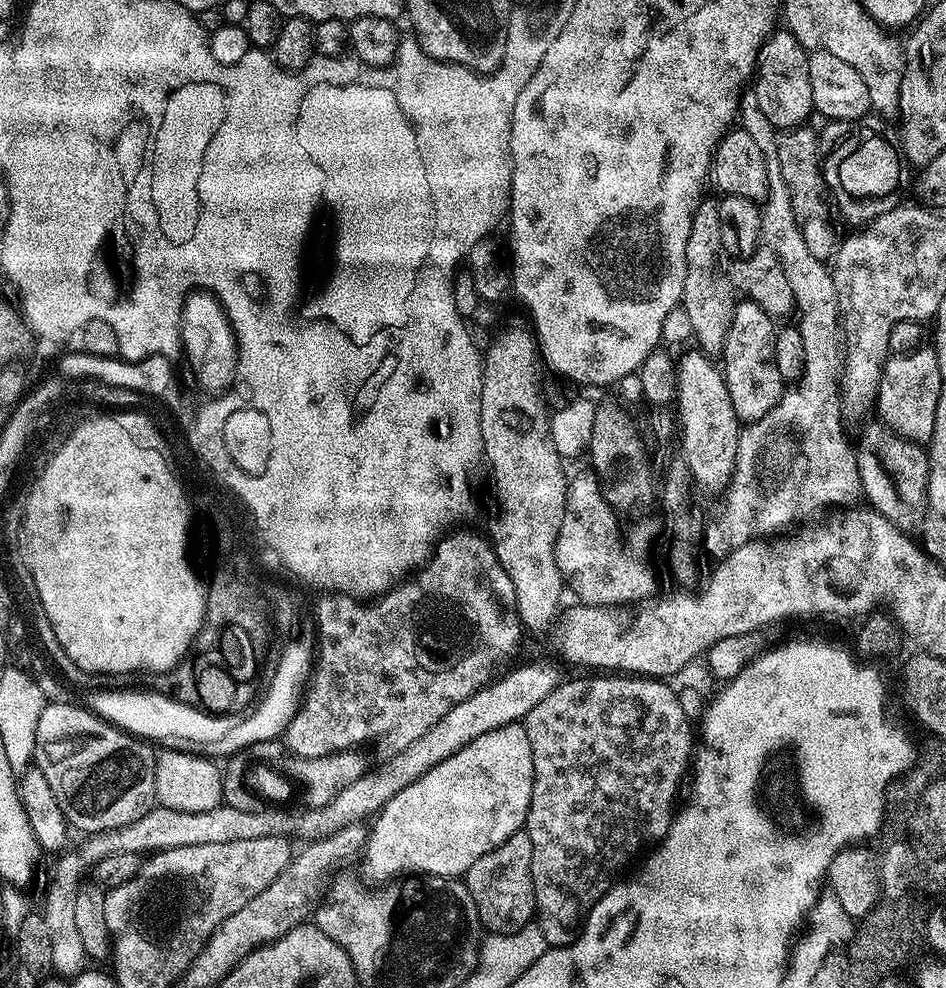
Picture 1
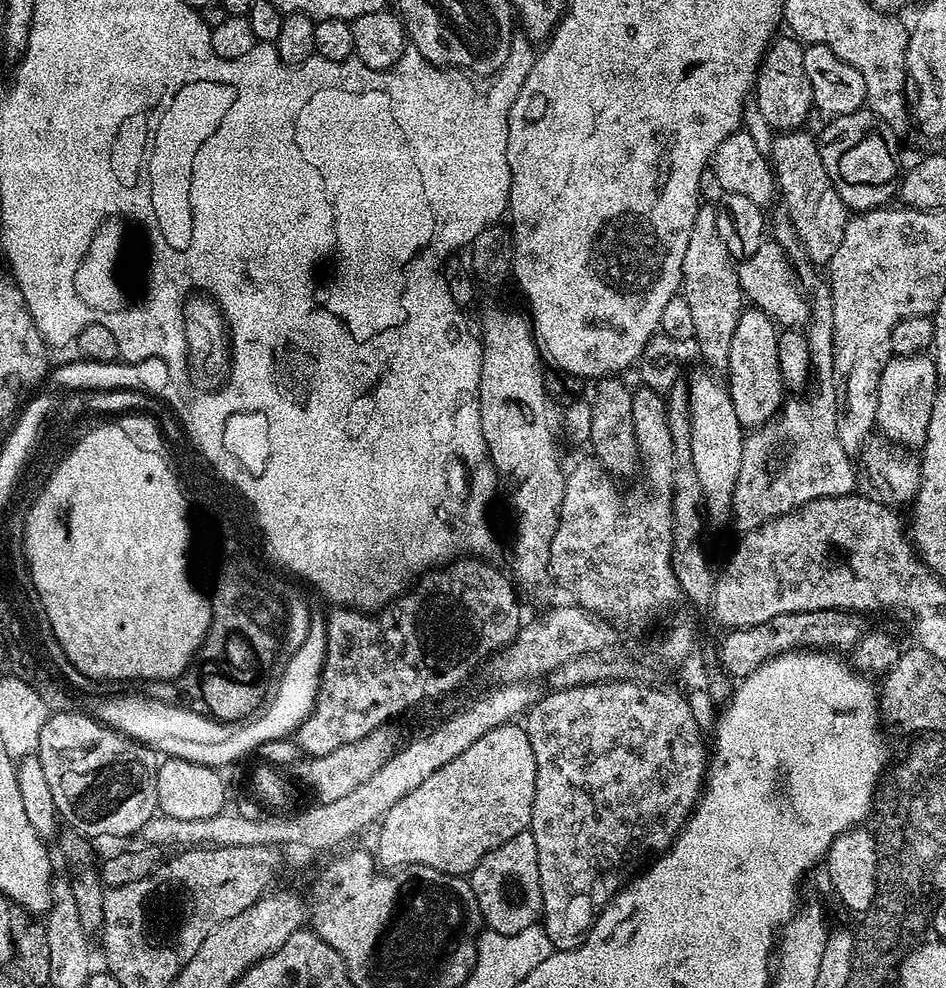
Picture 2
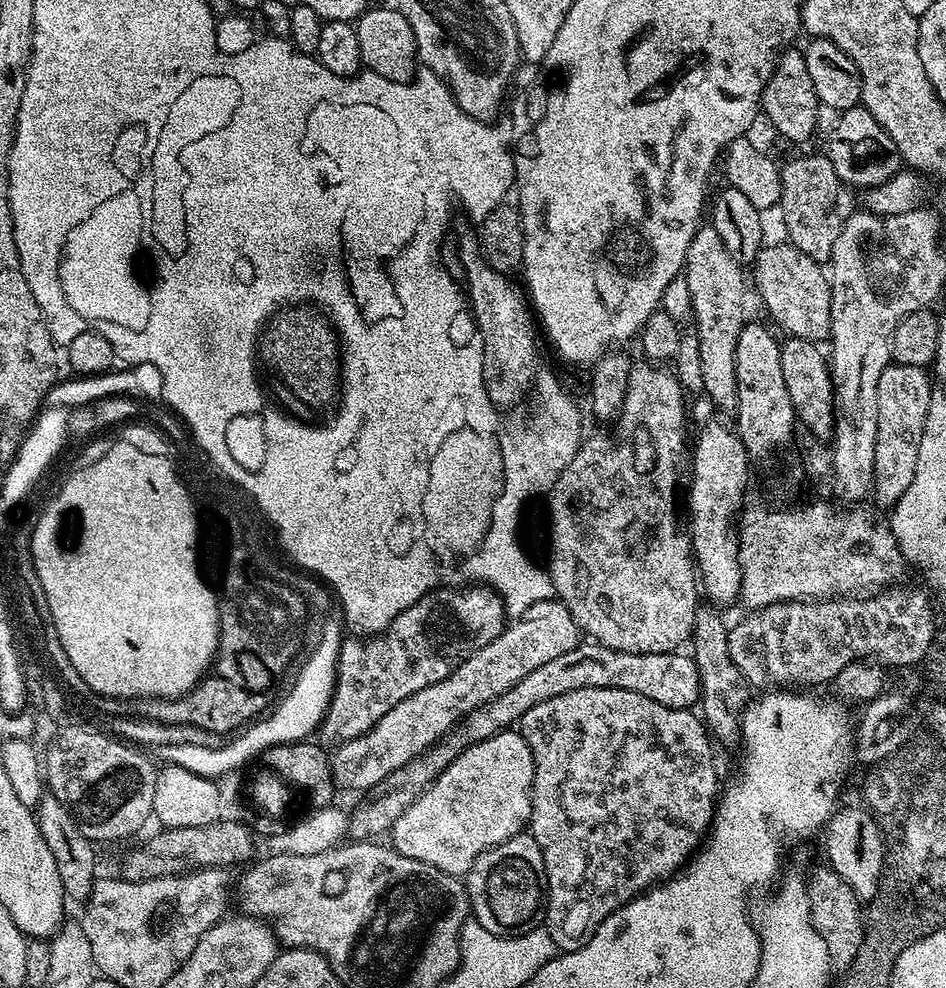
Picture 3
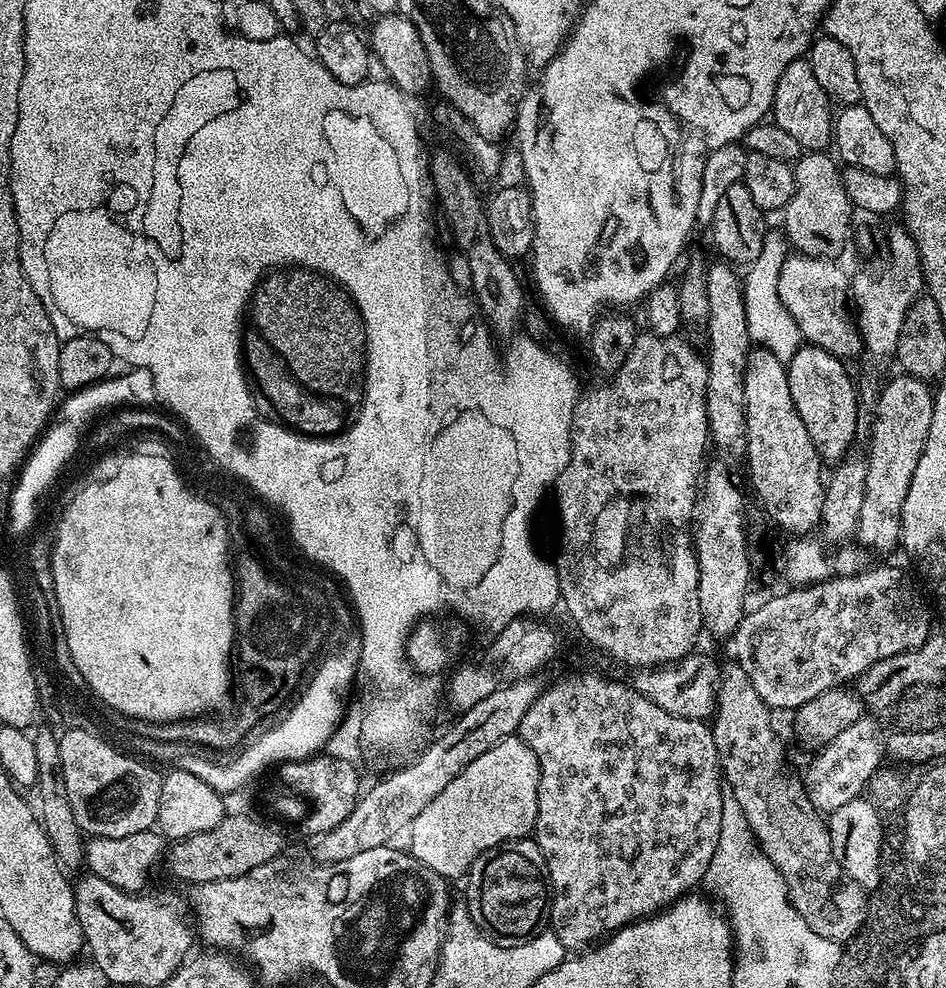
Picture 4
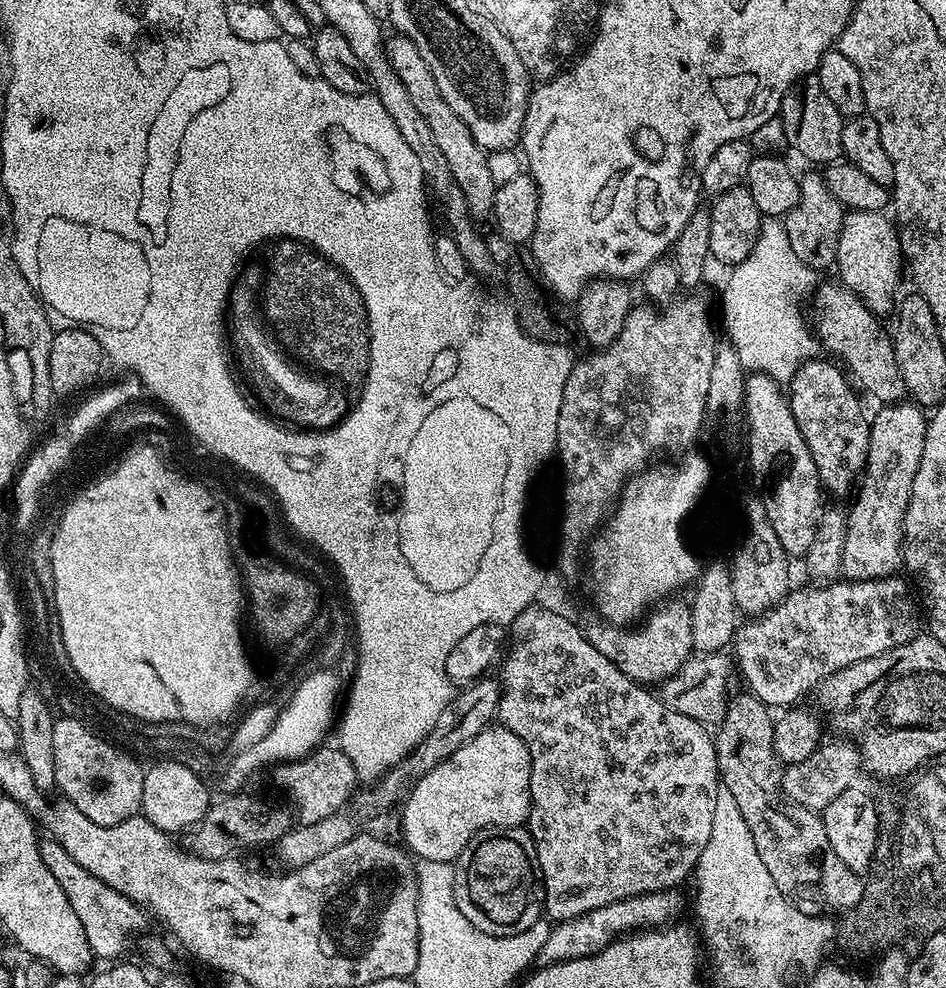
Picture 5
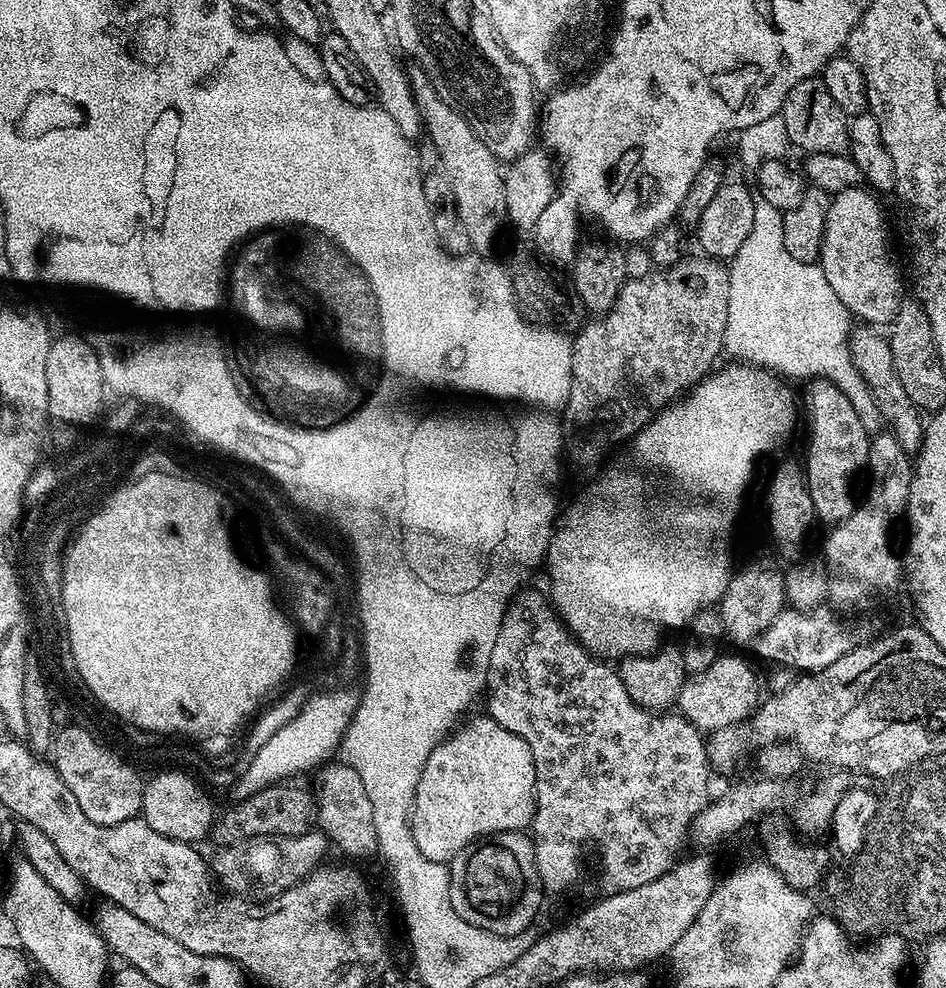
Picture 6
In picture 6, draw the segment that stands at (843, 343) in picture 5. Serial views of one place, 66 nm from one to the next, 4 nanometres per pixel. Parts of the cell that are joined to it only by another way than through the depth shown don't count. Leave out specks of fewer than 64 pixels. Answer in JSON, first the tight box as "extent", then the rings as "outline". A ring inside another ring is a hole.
{"extent":[850,326,924,454],"outline":[[[866,326],[857,327],[853,331],[850,337],[852,357],[863,380],[870,386],[872,397],[879,407],[885,425],[890,427],[892,435],[904,450],[910,454],[917,453],[923,445],[924,422],[923,419],[920,420],[921,411],[913,404],[897,374],[889,341],[874,332],[877,331]]]}

